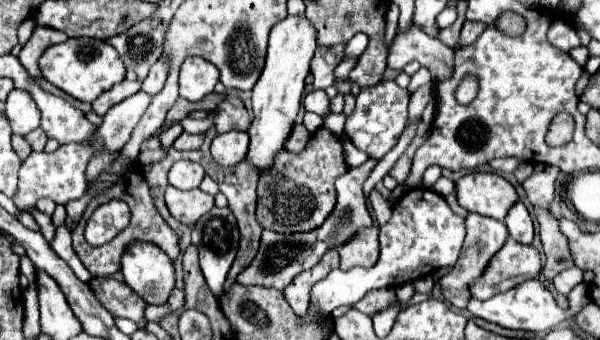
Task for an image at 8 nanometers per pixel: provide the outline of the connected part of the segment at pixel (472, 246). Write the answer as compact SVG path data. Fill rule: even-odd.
M469 213L465 223L467 223L467 235L465 235L457 265L439 281L445 299L451 305L455 305L457 309L467 309L467 303L471 299L471 291L469 291L471 283L485 273L485 267L489 265L489 259L493 259L493 255L507 241L507 227L505 227L503 221L497 221L497 219L491 219L491 217L481 217L479 213Z

